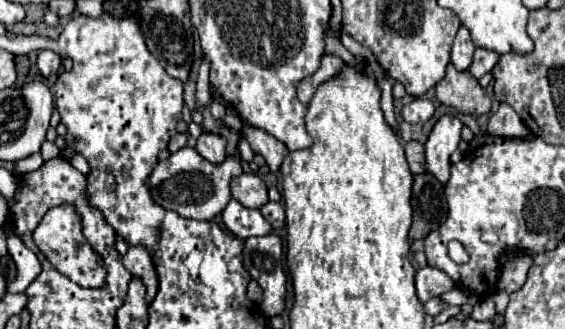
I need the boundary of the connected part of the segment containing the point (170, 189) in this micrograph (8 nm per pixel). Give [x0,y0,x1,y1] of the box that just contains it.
[148,147,242,221]

